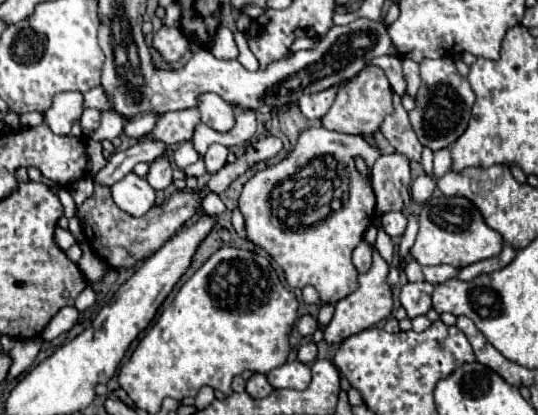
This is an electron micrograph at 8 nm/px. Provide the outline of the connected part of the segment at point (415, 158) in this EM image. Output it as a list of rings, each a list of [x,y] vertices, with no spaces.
[[[397,94],[393,96],[393,106],[395,106],[395,112],[383,120],[381,132],[399,154],[403,154],[411,162],[421,162],[423,146],[417,142],[417,136],[409,126],[407,110],[403,108],[401,98]]]

